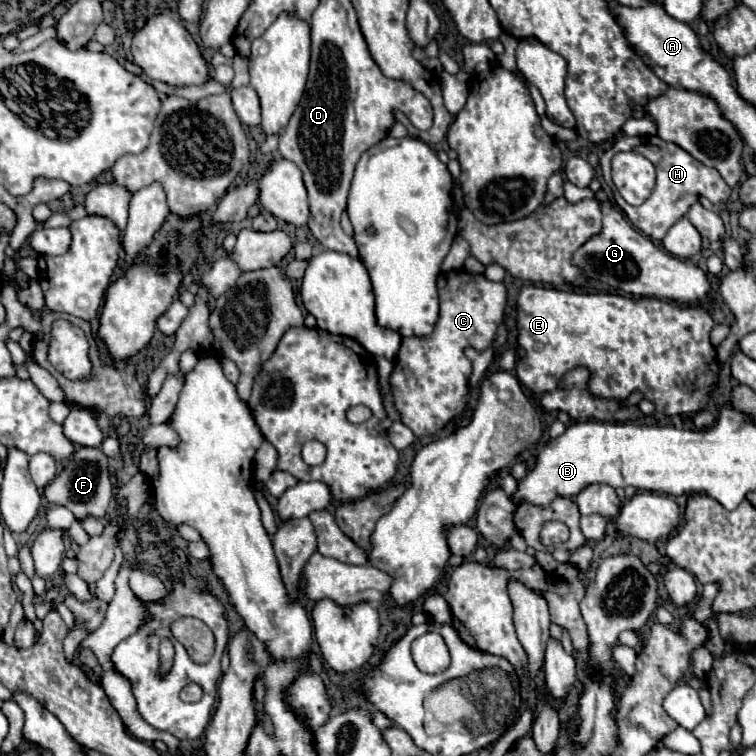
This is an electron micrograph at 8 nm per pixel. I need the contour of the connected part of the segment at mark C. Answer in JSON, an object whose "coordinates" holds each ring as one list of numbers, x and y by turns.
{"coordinates":[[466,270,442,272,438,276,438,294,440,318,434,332,426,338,402,338,390,378,402,422,416,438,442,430,466,408,466,384,472,374,472,362,466,358,464,348,488,348,496,338,496,328,502,322,506,306,506,288,502,282,490,282,482,274,470,274]]}

